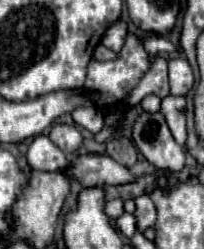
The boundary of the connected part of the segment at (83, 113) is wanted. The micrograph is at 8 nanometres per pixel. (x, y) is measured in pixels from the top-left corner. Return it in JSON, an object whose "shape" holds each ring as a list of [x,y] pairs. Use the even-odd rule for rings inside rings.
{"shape":[[[77,106],[71,112],[75,124],[79,124],[81,128],[91,130],[93,134],[97,134],[103,128],[103,116],[99,112],[99,108],[87,108],[87,106]]]}

